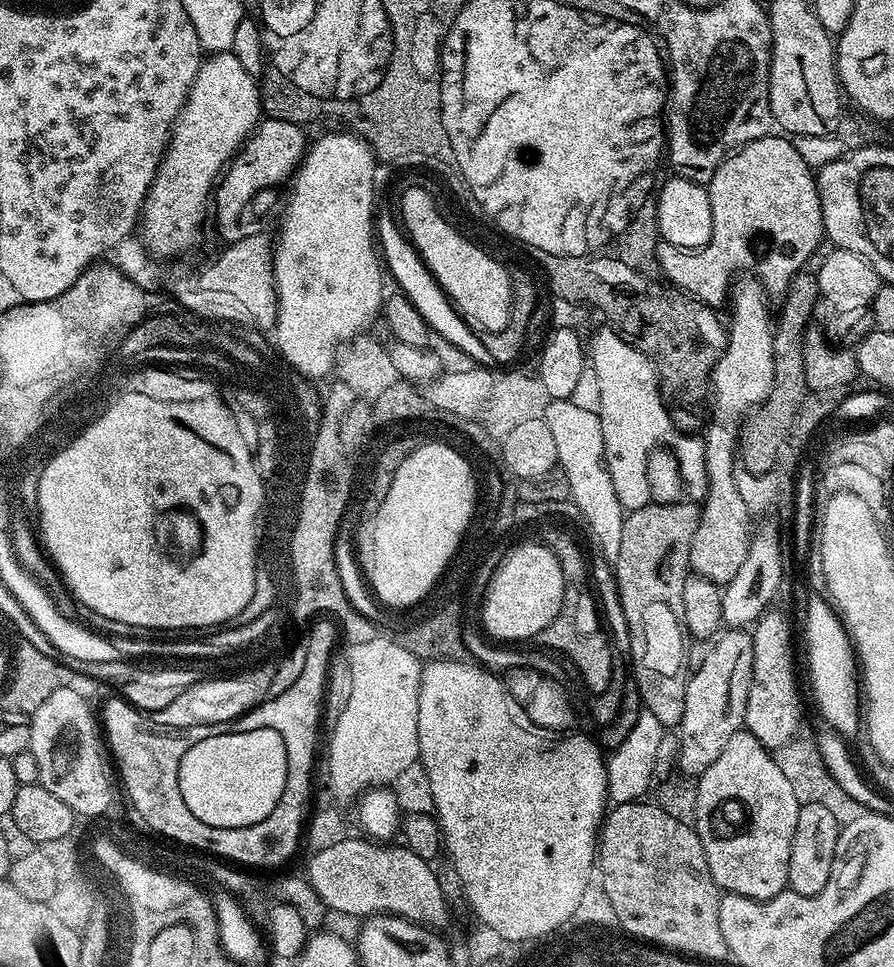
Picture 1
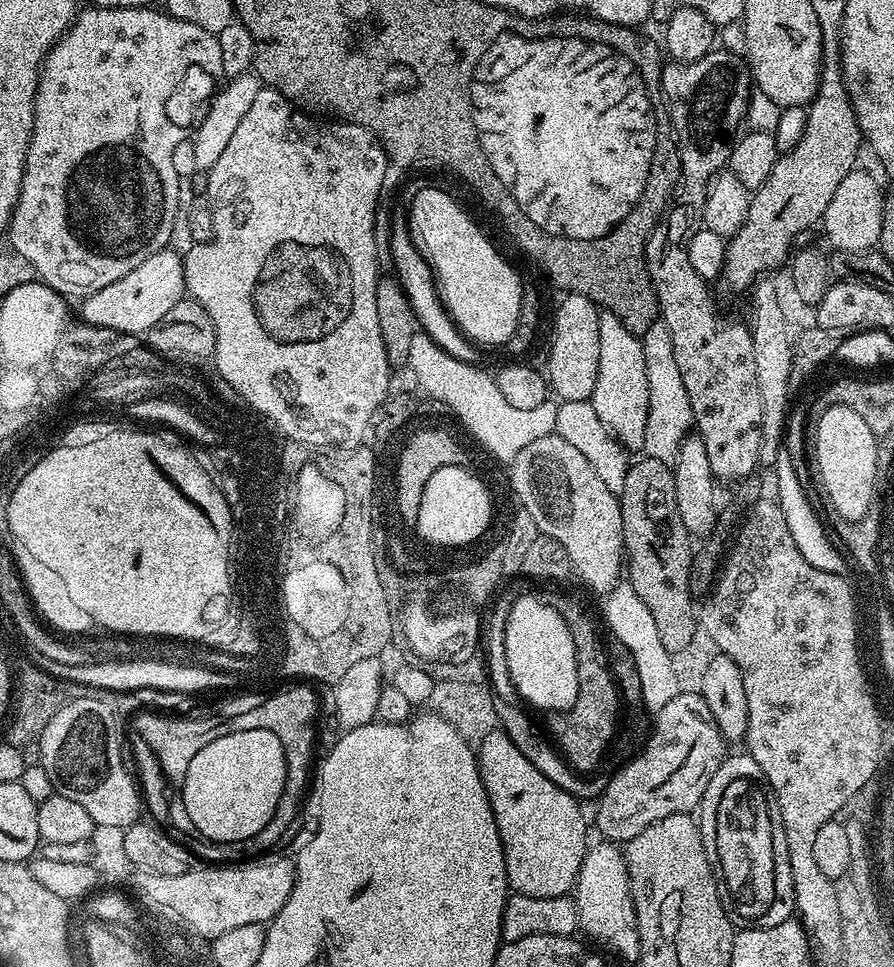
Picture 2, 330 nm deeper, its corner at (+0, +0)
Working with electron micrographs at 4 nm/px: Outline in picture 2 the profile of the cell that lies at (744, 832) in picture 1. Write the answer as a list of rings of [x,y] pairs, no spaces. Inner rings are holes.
[[[729,755],[718,766],[714,778],[710,778],[710,786],[706,786],[706,794],[700,800],[698,809],[698,823],[702,842],[706,846],[706,858],[710,858],[710,866],[722,889],[723,899],[730,905],[735,919],[744,920],[740,922],[745,928],[778,926],[778,922],[793,919],[796,911],[786,834],[778,819],[776,802],[771,797],[772,785],[766,782],[764,773],[765,769],[754,762],[752,756]]]

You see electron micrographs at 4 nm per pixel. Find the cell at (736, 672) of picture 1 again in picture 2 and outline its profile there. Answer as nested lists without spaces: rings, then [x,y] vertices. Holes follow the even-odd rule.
[[[681,690],[660,712],[655,713],[651,725],[651,735],[642,751],[627,761],[628,765],[609,779],[604,792],[598,797],[596,804],[597,816],[594,828],[601,832],[605,841],[627,842],[633,840],[646,826],[658,822],[662,818],[670,818],[670,814],[695,813],[700,806],[700,800],[706,794],[706,786],[710,786],[710,778],[718,770],[718,766],[726,758],[726,741],[718,730],[714,718],[710,714],[710,706],[706,706],[699,691]]]

